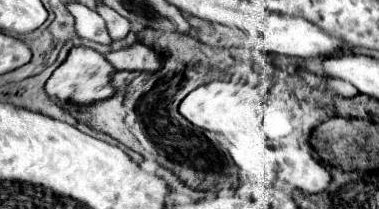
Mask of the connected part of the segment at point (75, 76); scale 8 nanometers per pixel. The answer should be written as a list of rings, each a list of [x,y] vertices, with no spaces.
[[[73,46],[65,58],[65,62],[51,74],[47,80],[47,94],[51,98],[57,98],[59,102],[77,102],[77,104],[91,104],[97,100],[105,100],[113,96],[113,90],[105,90],[109,86],[109,76],[115,72],[115,68],[105,60],[103,54],[95,52],[87,46]]]

